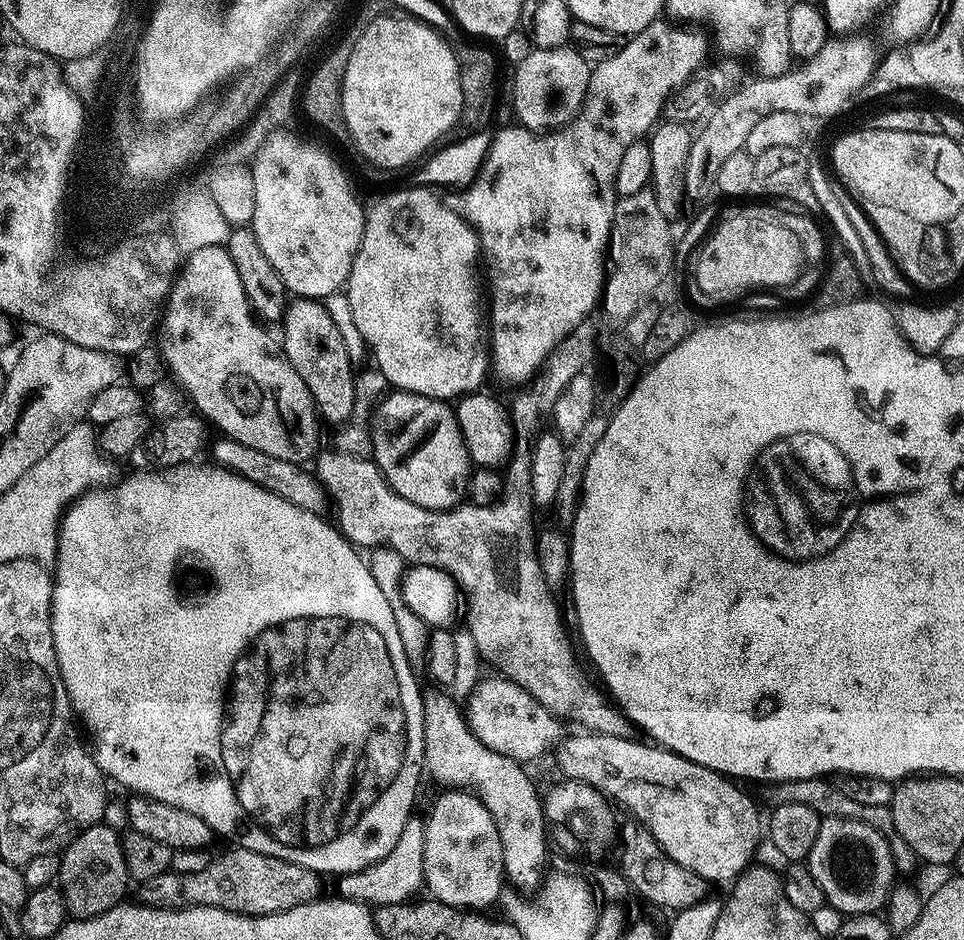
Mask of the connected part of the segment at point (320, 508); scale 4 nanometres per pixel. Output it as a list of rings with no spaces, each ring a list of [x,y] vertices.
[[[220,438],[220,441],[215,444],[216,441],[210,448],[211,459],[221,467],[229,468],[250,482],[268,488],[274,494],[278,494],[278,498],[286,498],[286,502],[294,502],[294,506],[302,506],[302,510],[310,510],[310,514],[315,516],[324,516],[327,513],[327,508],[329,510],[328,489],[309,469],[309,473],[304,469],[307,467],[303,463],[286,462],[286,458],[270,458],[270,454],[250,450],[250,446],[242,446],[237,440]]]

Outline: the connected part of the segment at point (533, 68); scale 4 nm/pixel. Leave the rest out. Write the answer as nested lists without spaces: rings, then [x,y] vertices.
[[[533,47],[512,76],[512,108],[521,125],[535,132],[555,130],[568,124],[580,112],[586,98],[592,68],[575,47]]]

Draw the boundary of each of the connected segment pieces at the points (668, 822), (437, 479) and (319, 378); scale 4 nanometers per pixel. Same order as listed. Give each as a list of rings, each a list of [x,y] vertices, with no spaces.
[[[582,735],[586,736],[570,737],[556,756],[561,770],[568,775],[567,779],[595,788],[609,801],[617,800],[622,807],[629,808],[644,823],[641,824],[643,831],[651,834],[660,844],[660,849],[674,858],[678,866],[686,866],[686,870],[694,870],[694,874],[710,882],[731,882],[749,865],[748,856],[755,854],[760,836],[762,840],[762,816],[760,820],[755,802],[734,785],[737,783],[721,776],[713,768],[679,756],[677,752],[667,751],[660,746],[651,748],[648,744],[639,744],[636,738]]]
[[[392,390],[376,404],[375,414],[376,417],[372,420],[370,456],[393,492],[435,512],[447,512],[449,508],[457,507],[467,497],[468,480],[472,477],[474,465],[468,456],[453,405],[422,394]]]
[[[296,298],[285,307],[282,315],[283,324],[284,344],[282,340],[282,351],[284,357],[288,359],[290,366],[294,366],[294,370],[298,370],[298,378],[302,378],[302,382],[306,382],[306,390],[310,390],[310,394],[314,398],[317,413],[327,423],[329,420],[332,424],[342,423],[341,425],[343,425],[349,419],[347,416],[353,415],[354,412],[355,379],[354,369],[352,370],[354,362],[346,354],[346,344],[342,342],[342,334],[338,334],[338,326],[334,326],[334,318],[330,318],[330,314],[319,299]]]

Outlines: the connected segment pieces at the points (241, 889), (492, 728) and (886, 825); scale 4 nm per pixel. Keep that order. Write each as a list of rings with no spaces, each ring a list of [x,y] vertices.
[[[233,846],[229,852],[220,857],[209,859],[202,870],[193,872],[173,872],[171,870],[158,874],[154,878],[146,878],[135,885],[135,899],[146,908],[221,908],[227,912],[238,912],[245,916],[269,916],[286,910],[294,910],[294,906],[309,904],[312,900],[321,899],[321,873],[310,870],[301,864],[286,862],[282,858],[274,858],[270,854],[258,854],[254,850],[246,850]]]
[[[499,674],[485,675],[466,697],[468,729],[480,744],[485,744],[498,754],[506,754],[521,762],[529,762],[543,754],[548,743],[562,727],[561,721],[540,705],[522,686],[510,682]]]
[[[811,776],[805,780],[782,780],[775,786],[772,786],[768,796],[772,799],[771,803],[773,805],[797,804],[798,806],[810,806],[810,810],[817,812],[821,818],[837,816],[847,820],[866,822],[866,826],[878,830],[878,834],[882,834],[882,838],[886,838],[886,846],[890,846],[890,854],[892,855],[895,867],[899,871],[901,868],[902,871],[908,872],[915,864],[918,864],[918,858],[910,850],[910,846],[906,846],[906,842],[902,842],[902,834],[898,834],[898,830],[894,826],[894,818],[888,808],[883,808],[882,806],[862,806],[862,802],[854,802],[854,798],[850,798],[840,787],[835,783],[831,784],[828,780],[831,779],[818,776]]]

